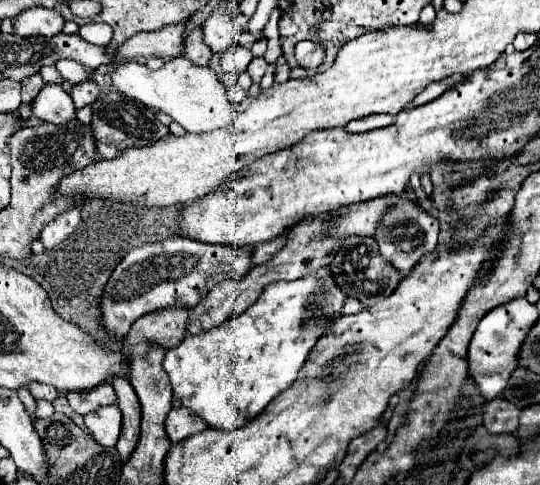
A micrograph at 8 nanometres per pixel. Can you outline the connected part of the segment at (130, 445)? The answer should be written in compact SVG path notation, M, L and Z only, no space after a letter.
M116 376L112 380L112 386L118 396L118 408L122 410L122 432L120 440L116 444L122 460L126 462L130 458L130 452L134 450L134 444L138 442L138 432L140 432L140 400L128 380L122 376Z

